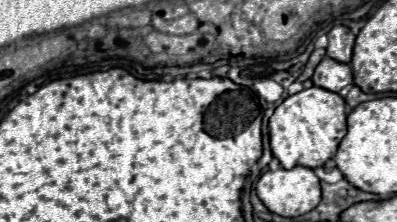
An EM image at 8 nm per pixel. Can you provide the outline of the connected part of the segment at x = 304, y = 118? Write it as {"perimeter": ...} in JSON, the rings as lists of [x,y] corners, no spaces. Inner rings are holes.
{"perimeter":[[[312,85],[296,95],[288,95],[274,109],[268,127],[272,153],[284,169],[292,169],[296,165],[316,169],[334,157],[338,143],[346,135],[346,103],[338,93]]]}

